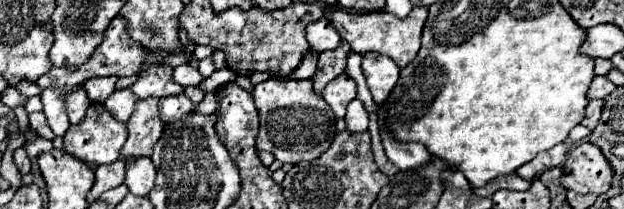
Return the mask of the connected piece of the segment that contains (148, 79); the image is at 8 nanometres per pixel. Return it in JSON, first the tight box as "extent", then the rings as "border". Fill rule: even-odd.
{"extent":[131,65,185,97],"border":[[[147,65],[139,71],[139,79],[131,87],[137,97],[169,97],[179,95],[185,91],[179,83],[173,81],[173,67],[171,65]]]}

